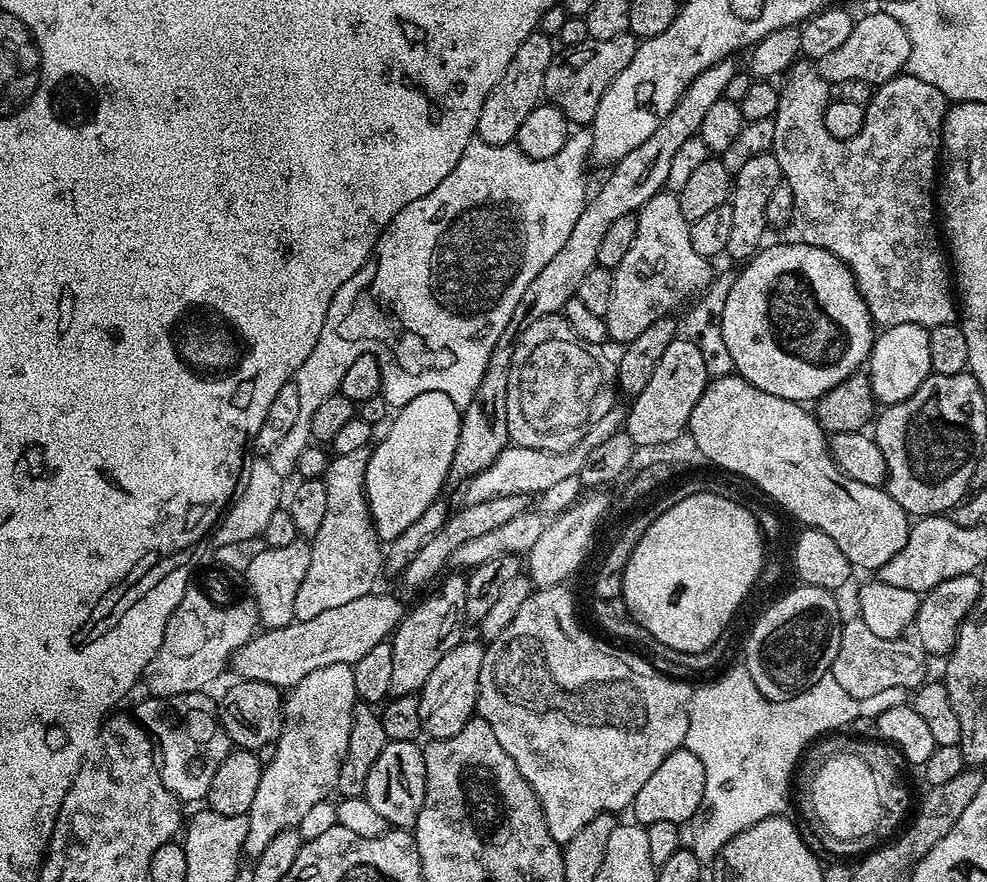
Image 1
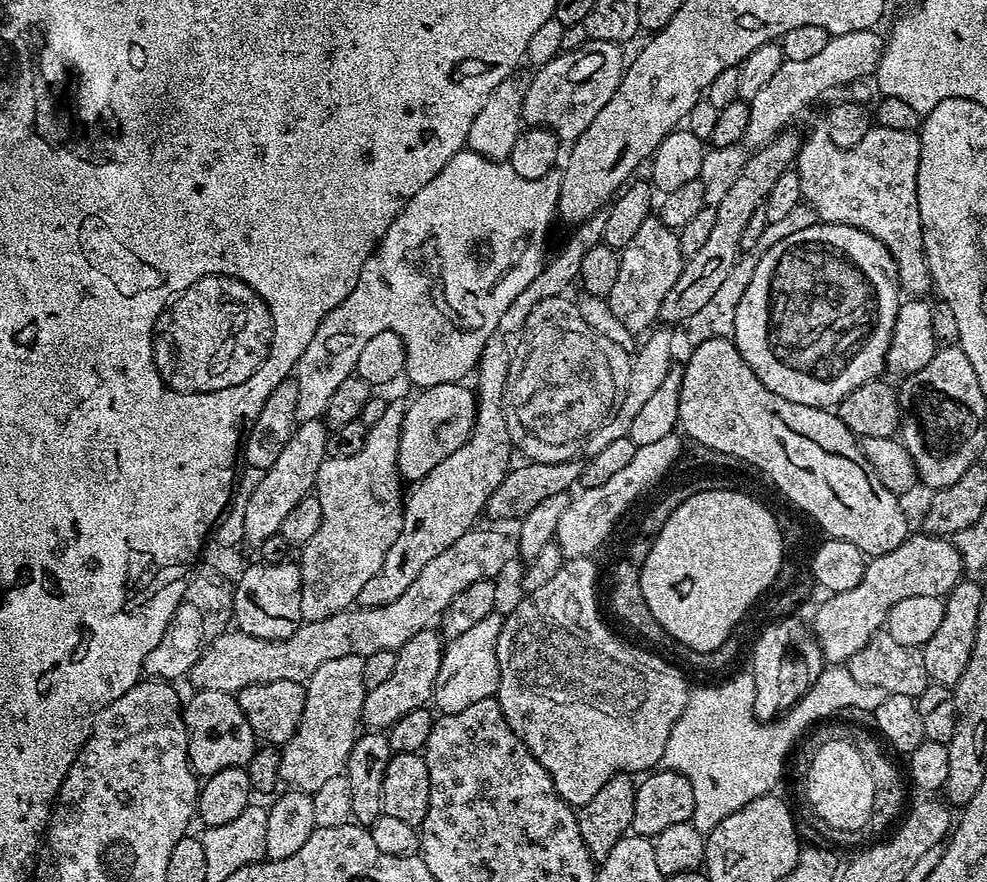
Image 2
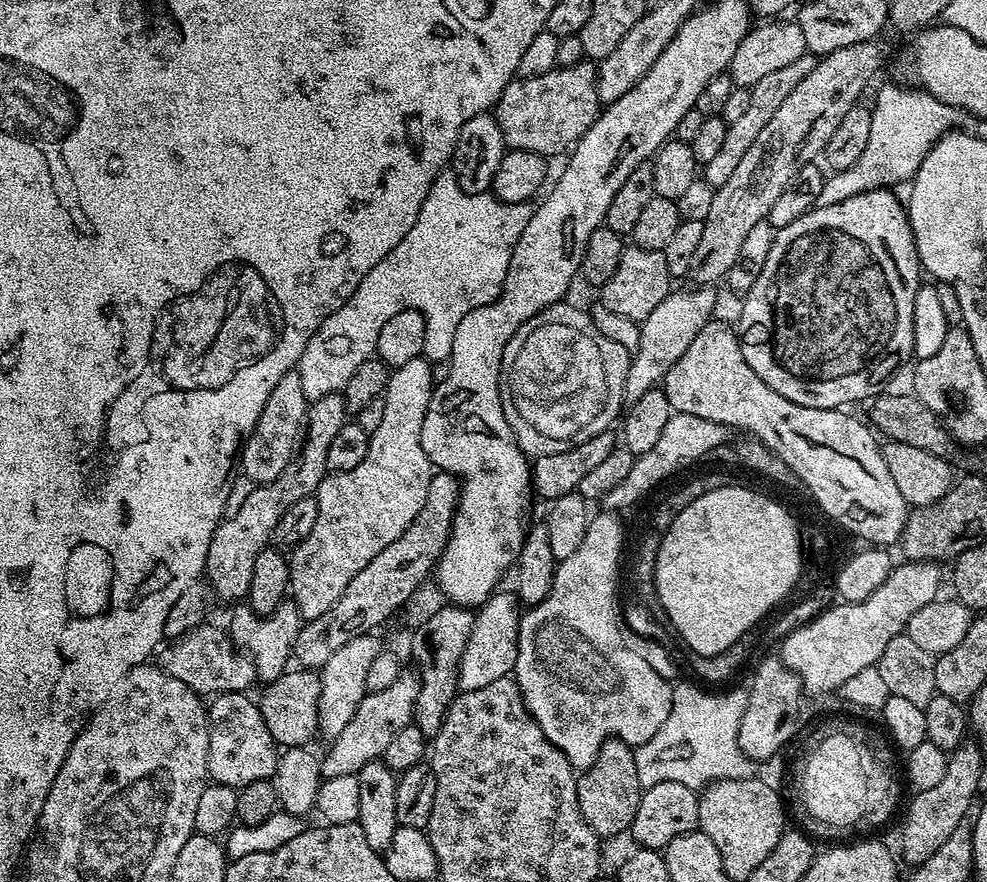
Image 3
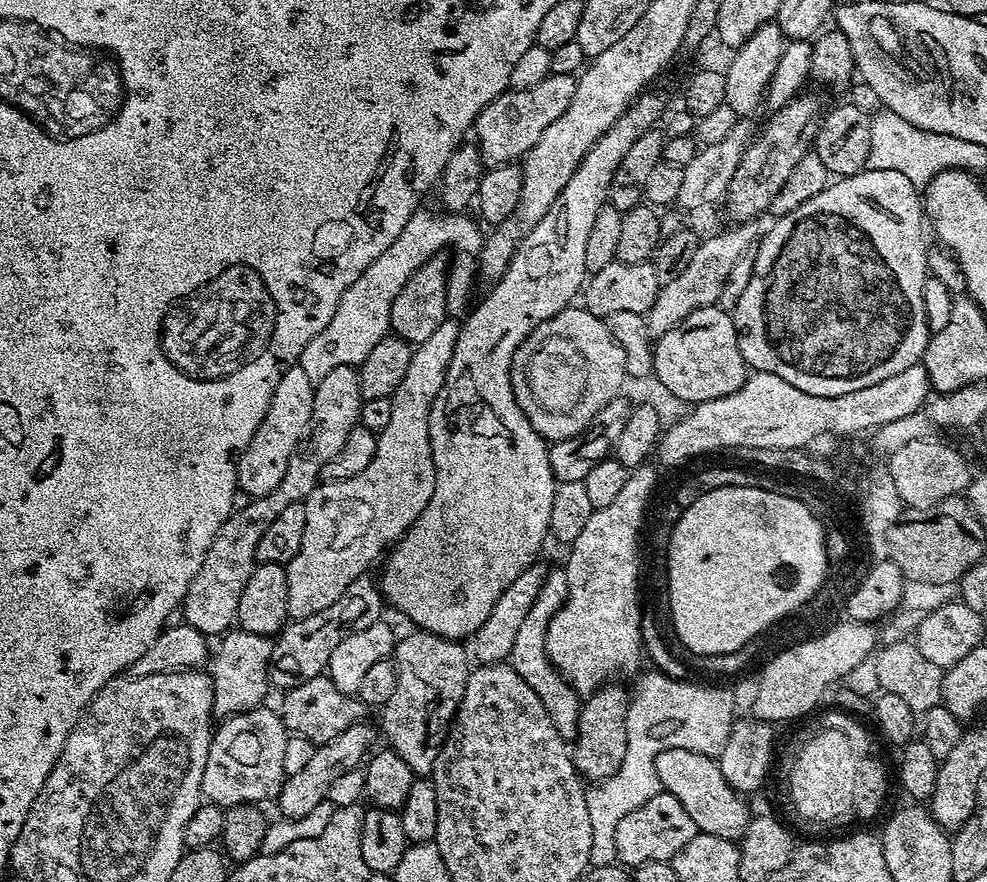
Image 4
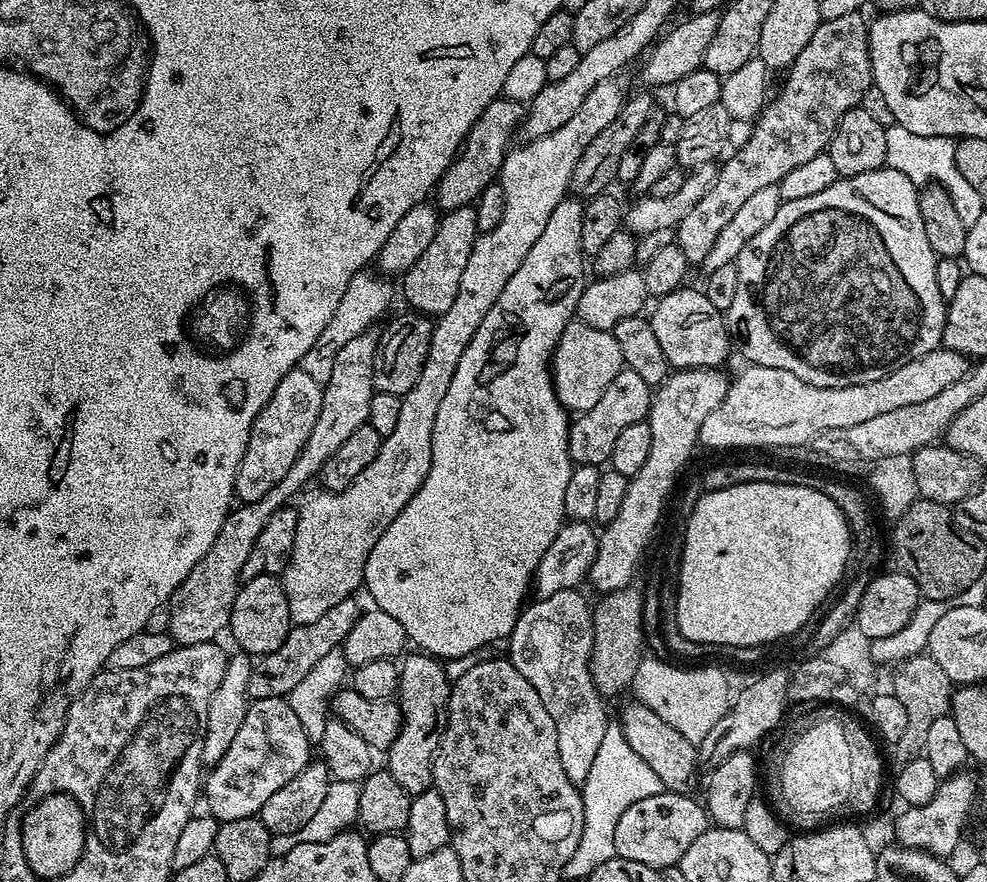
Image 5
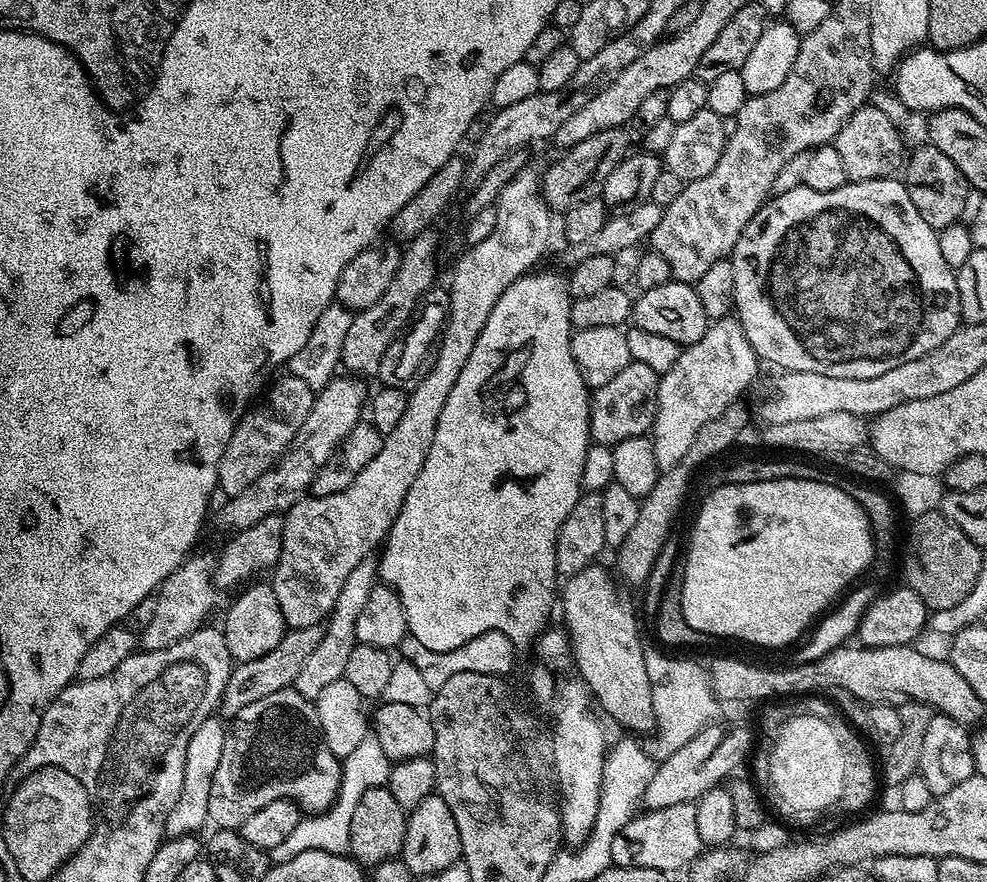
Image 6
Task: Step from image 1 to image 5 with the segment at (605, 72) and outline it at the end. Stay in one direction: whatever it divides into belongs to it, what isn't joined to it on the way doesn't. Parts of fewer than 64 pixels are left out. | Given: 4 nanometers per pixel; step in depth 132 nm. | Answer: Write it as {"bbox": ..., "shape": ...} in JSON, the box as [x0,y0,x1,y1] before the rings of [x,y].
{"bbox":[434,98,525,213],"shape":[[[503,98],[490,102],[490,106],[482,110],[478,122],[474,122],[474,126],[468,132],[468,138],[456,159],[444,171],[440,183],[434,189],[434,203],[441,213],[469,207],[480,197],[482,190],[486,190],[486,186],[490,186],[499,177],[504,157],[508,155],[513,143],[512,136],[514,140],[525,111],[525,105],[519,104],[517,100]]]}

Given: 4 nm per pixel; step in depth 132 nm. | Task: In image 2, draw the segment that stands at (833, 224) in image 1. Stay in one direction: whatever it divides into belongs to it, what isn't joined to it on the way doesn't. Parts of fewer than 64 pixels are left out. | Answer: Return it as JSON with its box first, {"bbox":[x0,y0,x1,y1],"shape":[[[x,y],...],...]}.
{"bbox":[794,126,934,298],"shape":[[[816,126],[809,136],[803,137],[800,145],[800,152],[796,155],[794,161],[794,171],[798,174],[798,178],[802,182],[802,194],[804,195],[803,203],[810,205],[815,210],[817,217],[826,224],[845,224],[846,226],[854,226],[863,232],[869,232],[874,238],[878,238],[878,242],[882,242],[890,250],[890,254],[896,263],[896,275],[900,277],[900,287],[909,297],[924,298],[933,291],[934,285],[932,275],[928,269],[926,262],[926,254],[924,253],[924,239],[922,238],[922,226],[920,225],[920,211],[918,210],[918,164],[920,162],[921,146],[919,135],[915,131],[908,132],[900,128],[880,128],[874,126],[867,132],[862,141],[852,148],[840,148],[830,142],[830,134],[826,134],[826,130],[822,126]]]}

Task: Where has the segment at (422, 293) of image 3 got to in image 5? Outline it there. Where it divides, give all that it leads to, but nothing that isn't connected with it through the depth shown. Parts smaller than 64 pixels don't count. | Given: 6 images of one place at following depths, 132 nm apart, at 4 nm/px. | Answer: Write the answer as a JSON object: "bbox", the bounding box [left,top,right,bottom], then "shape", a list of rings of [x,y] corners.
{"bbox":[299,270,392,386],"shape":[[[365,270],[350,278],[346,294],[342,294],[342,302],[338,302],[330,322],[326,322],[326,330],[318,334],[318,342],[314,342],[310,350],[306,350],[306,354],[299,362],[299,368],[310,374],[310,378],[314,378],[314,382],[321,386],[330,378],[332,360],[336,357],[336,352],[342,350],[342,346],[346,346],[350,338],[358,338],[363,332],[369,331],[373,327],[372,323],[387,310],[388,303],[392,300],[392,288],[388,285],[391,283],[379,275],[371,276],[370,273],[371,271]]]}

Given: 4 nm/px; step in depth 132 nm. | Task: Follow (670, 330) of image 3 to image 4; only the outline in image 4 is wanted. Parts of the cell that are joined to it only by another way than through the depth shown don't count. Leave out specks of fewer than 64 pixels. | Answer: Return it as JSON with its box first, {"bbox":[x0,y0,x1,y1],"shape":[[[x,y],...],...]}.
{"bbox":[646,222,762,338],"shape":[[[740,222],[732,226],[729,232],[720,232],[709,240],[701,239],[698,251],[694,254],[694,259],[686,265],[686,270],[682,270],[682,274],[678,274],[674,282],[661,287],[654,306],[647,312],[646,319],[652,337],[659,338],[674,326],[678,326],[678,322],[694,314],[694,310],[711,308],[719,301],[722,286],[730,274],[730,269],[734,267],[734,262],[738,262],[738,258],[742,258],[742,254],[757,243],[762,232],[758,225],[756,222]]]}

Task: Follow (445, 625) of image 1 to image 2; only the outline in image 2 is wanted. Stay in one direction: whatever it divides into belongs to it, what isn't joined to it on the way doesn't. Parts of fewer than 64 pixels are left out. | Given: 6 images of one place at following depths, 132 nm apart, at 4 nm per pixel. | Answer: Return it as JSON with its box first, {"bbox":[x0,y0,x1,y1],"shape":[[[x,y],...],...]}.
{"bbox":[360,628,442,730],"shape":[[[423,628],[410,642],[397,648],[394,674],[378,686],[367,689],[364,693],[364,705],[360,715],[363,727],[368,730],[386,730],[398,718],[410,714],[410,710],[425,707],[431,701],[434,682],[438,678],[438,666],[442,666],[442,636],[432,628]]]}

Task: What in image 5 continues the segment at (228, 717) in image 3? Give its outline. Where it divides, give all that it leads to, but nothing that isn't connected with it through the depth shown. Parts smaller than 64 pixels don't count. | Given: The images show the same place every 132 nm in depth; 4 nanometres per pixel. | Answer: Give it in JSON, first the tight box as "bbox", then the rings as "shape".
{"bbox":[202,696,314,820],"shape":[[[283,696],[278,698],[262,698],[249,703],[248,713],[239,728],[238,734],[234,734],[234,742],[230,742],[230,750],[222,754],[217,764],[211,765],[209,774],[202,784],[202,796],[208,799],[207,811],[215,816],[217,820],[233,820],[234,818],[246,818],[256,816],[261,806],[274,794],[274,790],[282,790],[286,782],[290,782],[307,768],[310,763],[308,755],[314,752],[313,745],[308,739],[306,730],[302,730],[302,722],[298,722],[298,714],[290,710],[287,699]]]}

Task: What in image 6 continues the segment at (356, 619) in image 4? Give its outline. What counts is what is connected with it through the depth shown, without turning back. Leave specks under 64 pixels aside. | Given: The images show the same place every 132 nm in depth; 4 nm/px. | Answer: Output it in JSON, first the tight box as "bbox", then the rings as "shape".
{"bbox":[219,624,323,718],"shape":[[[323,624],[293,628],[285,631],[282,642],[278,642],[278,646],[270,650],[270,654],[262,654],[262,658],[254,658],[245,664],[237,663],[220,695],[219,711],[224,711],[223,715],[231,718],[246,710],[250,702],[259,702],[269,694],[278,694],[278,690],[293,687],[298,678],[298,670],[302,670],[306,658],[310,658],[310,653],[317,648],[318,642],[322,642],[323,633]]]}

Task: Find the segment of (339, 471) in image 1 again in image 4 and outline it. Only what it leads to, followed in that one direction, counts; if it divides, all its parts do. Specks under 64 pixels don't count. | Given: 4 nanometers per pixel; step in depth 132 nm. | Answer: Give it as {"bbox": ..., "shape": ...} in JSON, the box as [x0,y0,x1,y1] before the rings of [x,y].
{"bbox":[286,318,460,620],"shape":[[[449,318],[426,338],[426,342],[415,345],[410,358],[410,367],[402,378],[402,386],[390,397],[394,406],[394,414],[386,430],[376,437],[376,453],[374,462],[362,470],[354,478],[346,478],[338,482],[321,482],[317,484],[304,501],[306,506],[306,531],[302,533],[302,546],[298,546],[298,554],[286,565],[286,586],[288,587],[288,615],[292,620],[310,618],[310,614],[318,614],[318,610],[326,610],[326,606],[334,606],[342,594],[359,576],[369,571],[368,567],[379,561],[382,554],[387,553],[396,541],[407,532],[408,527],[426,510],[430,502],[430,494],[434,494],[436,471],[430,446],[430,410],[434,406],[434,398],[442,390],[446,382],[446,374],[450,370],[450,358],[454,358],[454,346],[458,342],[460,324]]]}

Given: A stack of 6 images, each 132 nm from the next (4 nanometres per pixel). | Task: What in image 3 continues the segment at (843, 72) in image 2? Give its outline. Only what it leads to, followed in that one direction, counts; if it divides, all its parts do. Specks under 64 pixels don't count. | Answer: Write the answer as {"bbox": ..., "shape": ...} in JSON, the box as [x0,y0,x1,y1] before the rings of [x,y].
{"bbox":[702,54,816,190],"shape":[[[806,54],[802,58],[798,58],[798,62],[789,62],[787,66],[782,66],[779,70],[766,74],[766,78],[762,78],[762,82],[752,85],[749,108],[733,124],[728,125],[726,138],[719,147],[718,154],[711,159],[709,164],[703,165],[702,179],[711,188],[715,190],[722,187],[729,180],[730,174],[734,174],[734,169],[738,166],[738,161],[742,159],[742,154],[746,154],[746,150],[750,150],[750,142],[754,142],[754,138],[758,138],[758,134],[762,134],[762,126],[766,126],[766,122],[770,122],[770,118],[777,112],[778,106],[782,106],[786,94],[790,94],[790,90],[794,90],[794,86],[798,86],[798,82],[802,82],[802,78],[806,78],[806,74],[810,74],[810,70],[814,70],[816,62],[815,55]]]}

